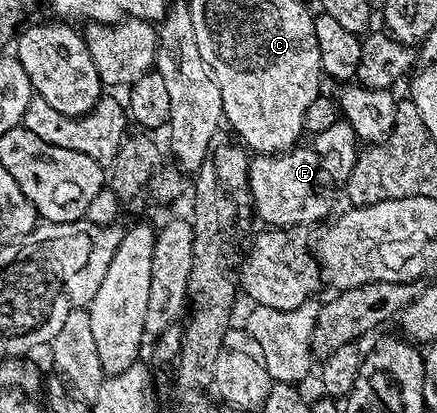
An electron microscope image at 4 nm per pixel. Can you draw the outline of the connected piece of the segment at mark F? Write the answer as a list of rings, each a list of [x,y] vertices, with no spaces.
[[[340,119],[337,123],[333,123],[333,127],[328,127],[327,130],[321,131],[320,133],[314,134],[310,138],[311,142],[308,145],[303,145],[304,143],[296,144],[293,148],[289,149],[285,153],[280,154],[258,154],[254,156],[249,163],[248,166],[248,181],[251,185],[251,196],[252,196],[252,204],[257,217],[261,217],[270,228],[284,228],[288,229],[290,227],[311,227],[314,221],[319,221],[323,216],[326,215],[327,212],[331,209],[331,200],[334,199],[335,193],[331,189],[337,188],[337,190],[346,182],[346,179],[351,171],[353,171],[353,163],[355,162],[355,158],[357,156],[357,148],[355,149],[355,145],[357,146],[357,138],[355,132],[351,130],[351,125],[345,121]]]

